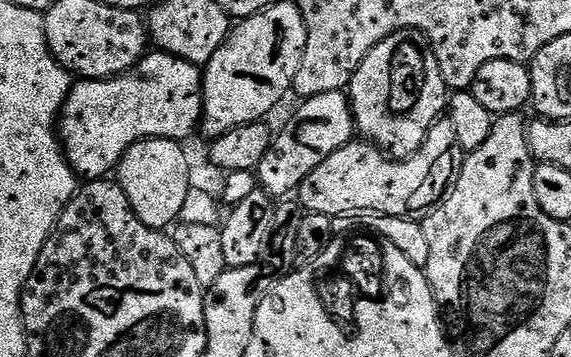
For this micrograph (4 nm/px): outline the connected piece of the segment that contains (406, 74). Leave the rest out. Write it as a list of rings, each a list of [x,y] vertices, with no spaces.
[[[401,30],[378,42],[378,46],[366,54],[362,66],[358,66],[352,75],[346,95],[351,103],[355,131],[393,160],[407,160],[414,155],[450,104],[450,90],[444,84],[444,75],[438,66],[438,58],[432,53],[432,45],[422,33],[415,30]]]

